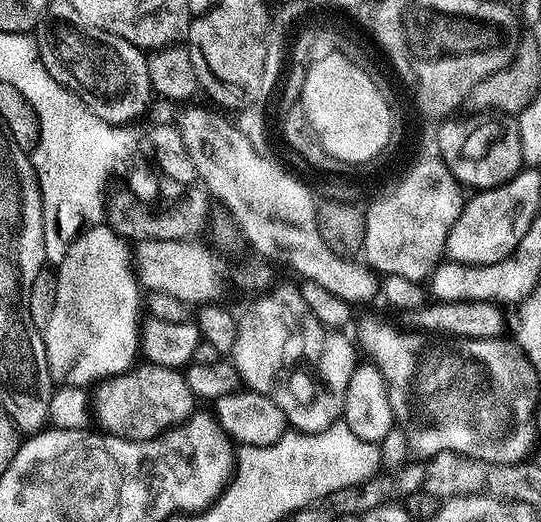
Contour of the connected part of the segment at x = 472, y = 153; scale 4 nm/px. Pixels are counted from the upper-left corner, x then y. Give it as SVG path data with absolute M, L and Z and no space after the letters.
M446 118L437 127L438 150L441 160L458 179L459 184L470 190L495 188L508 182L524 167L520 130L514 118L482 118L467 130L466 136L458 136L457 119Z

